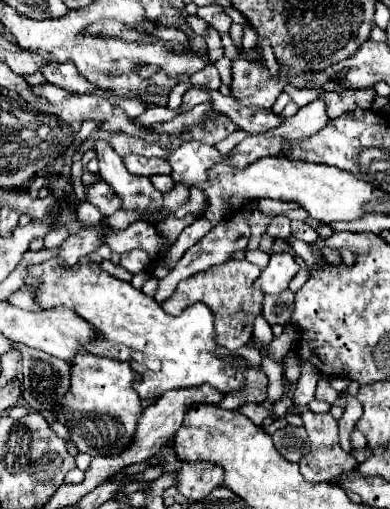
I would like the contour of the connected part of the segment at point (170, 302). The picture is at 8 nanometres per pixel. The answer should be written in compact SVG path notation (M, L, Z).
M227 260L223 264L211 266L205 272L199 272L177 284L171 298L167 298L161 308L167 314L179 314L183 308L203 302L211 308L215 316L215 342L229 350L237 350L251 340L253 320L263 310L263 292L253 288L255 282L255 266L247 260Z

